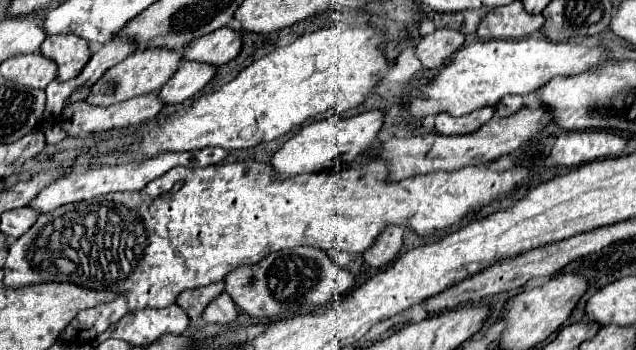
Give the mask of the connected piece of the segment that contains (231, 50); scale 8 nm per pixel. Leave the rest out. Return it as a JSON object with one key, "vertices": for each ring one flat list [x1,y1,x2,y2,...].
{"vertices":[[223,27,219,31,211,31,199,39,193,39,185,47,183,57,219,67,235,59,241,53,241,45,241,31,233,27]]}

